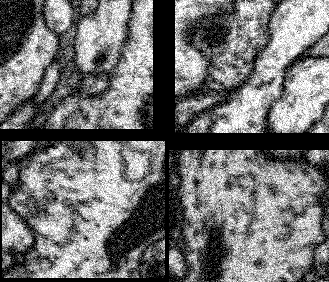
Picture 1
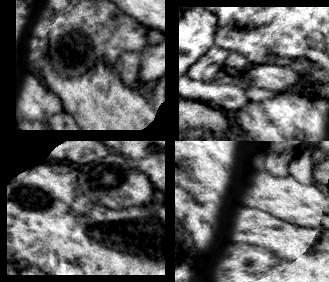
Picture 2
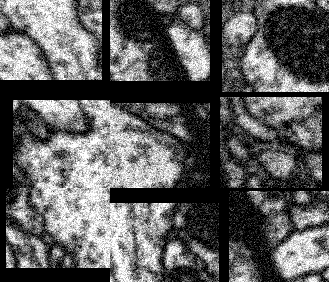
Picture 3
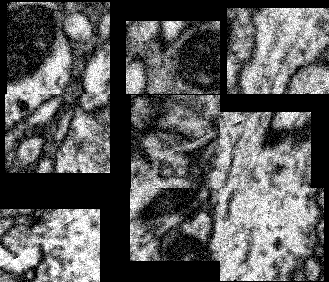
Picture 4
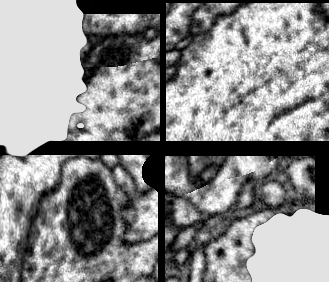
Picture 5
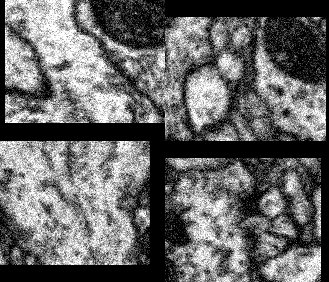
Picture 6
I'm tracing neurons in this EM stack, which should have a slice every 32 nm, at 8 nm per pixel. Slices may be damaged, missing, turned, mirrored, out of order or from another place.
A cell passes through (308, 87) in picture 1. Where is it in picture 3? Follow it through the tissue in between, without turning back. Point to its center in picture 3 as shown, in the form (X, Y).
(18, 63)

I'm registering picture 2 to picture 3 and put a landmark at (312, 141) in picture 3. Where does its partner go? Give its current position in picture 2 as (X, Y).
(267, 117)

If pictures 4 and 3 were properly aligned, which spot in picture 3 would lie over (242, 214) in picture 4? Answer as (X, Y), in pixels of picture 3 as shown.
(114, 215)

